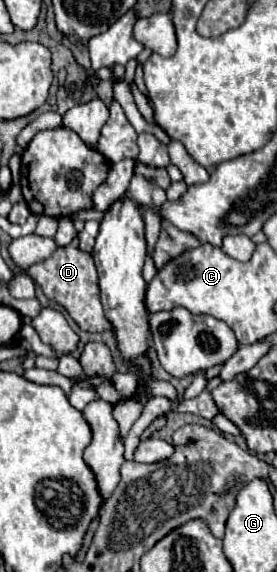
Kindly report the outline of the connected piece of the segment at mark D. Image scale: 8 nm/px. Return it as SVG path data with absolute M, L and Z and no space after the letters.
M77 238L67 248L57 248L55 254L51 254L47 260L31 266L29 276L43 288L47 298L57 300L71 314L71 318L79 324L81 330L103 332L111 328L99 300L99 284L97 284L97 270L93 258L91 254L81 252L77 248Z

